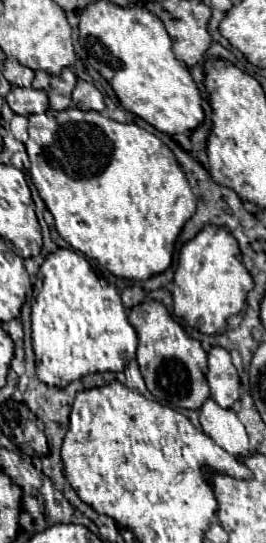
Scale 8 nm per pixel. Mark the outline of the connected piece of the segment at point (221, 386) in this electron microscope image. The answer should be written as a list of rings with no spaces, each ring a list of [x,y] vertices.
[[[211,347],[207,359],[207,383],[211,387],[211,397],[221,407],[231,407],[239,399],[239,375],[231,363],[231,355],[223,347]]]

